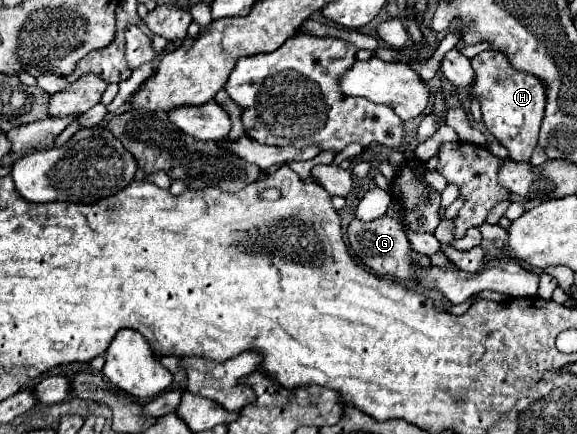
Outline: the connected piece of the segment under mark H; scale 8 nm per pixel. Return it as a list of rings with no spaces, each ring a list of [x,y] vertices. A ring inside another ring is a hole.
[[[483,51],[473,59],[471,64],[475,73],[475,83],[471,85],[471,97],[479,97],[483,123],[487,129],[497,137],[501,145],[509,149],[509,157],[515,161],[529,161],[537,137],[539,125],[543,119],[545,109],[545,87],[533,75],[523,71],[515,71],[503,53],[497,51]]]

